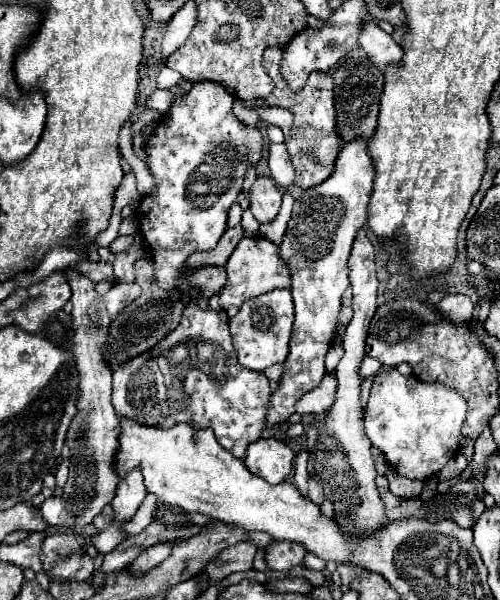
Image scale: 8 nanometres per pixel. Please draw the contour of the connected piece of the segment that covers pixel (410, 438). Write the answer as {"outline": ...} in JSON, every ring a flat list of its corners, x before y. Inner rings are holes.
{"outline":[[387,369,373,377,371,395,363,409,365,435,385,455,395,473,425,481,457,453,465,411,463,397,451,385,425,383,413,375,403,377,397,369]]}

